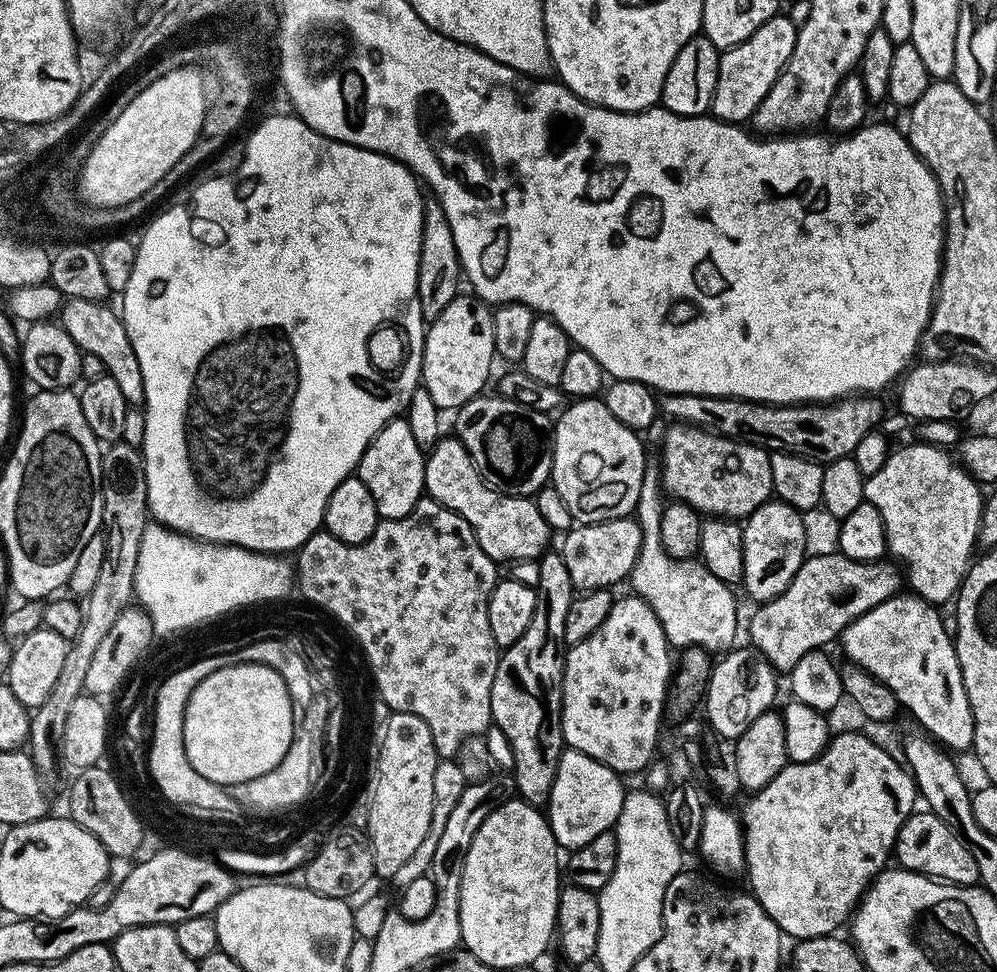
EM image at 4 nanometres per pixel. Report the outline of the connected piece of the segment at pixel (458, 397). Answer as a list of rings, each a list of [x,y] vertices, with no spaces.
[[[457,294],[438,314],[438,318],[427,325],[424,334],[424,370],[422,373],[422,386],[434,398],[434,402],[442,410],[455,410],[470,402],[475,396],[485,391],[484,383],[492,372],[492,360],[496,356],[494,346],[494,322],[492,321],[492,308],[475,295]]]

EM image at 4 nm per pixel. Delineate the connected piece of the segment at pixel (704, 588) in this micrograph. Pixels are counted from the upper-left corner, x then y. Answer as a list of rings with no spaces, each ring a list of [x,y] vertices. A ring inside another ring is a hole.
[[[650,458],[644,463],[642,485],[634,518],[639,521],[643,532],[639,556],[633,561],[628,575],[631,591],[643,597],[655,616],[662,622],[663,632],[669,645],[676,650],[689,646],[700,646],[709,652],[722,652],[735,645],[738,630],[738,606],[735,592],[720,579],[706,570],[703,561],[697,559],[676,559],[670,557],[660,540],[661,515],[665,508],[664,491],[661,482],[660,463]]]

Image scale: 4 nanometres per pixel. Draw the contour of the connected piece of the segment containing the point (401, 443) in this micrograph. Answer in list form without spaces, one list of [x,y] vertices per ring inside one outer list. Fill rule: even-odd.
[[[404,418],[392,420],[369,442],[360,459],[358,475],[370,494],[374,494],[374,502],[383,519],[397,520],[416,508],[416,504],[425,495],[425,459],[425,449],[414,442],[414,434],[410,434],[410,426]]]

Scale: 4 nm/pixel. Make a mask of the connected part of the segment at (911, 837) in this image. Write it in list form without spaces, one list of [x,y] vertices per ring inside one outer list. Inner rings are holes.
[[[927,810],[913,811],[908,817],[896,839],[894,856],[895,859],[900,859],[897,860],[899,867],[910,872],[921,872],[937,882],[972,886],[980,879],[978,866],[970,855],[970,850],[966,850],[966,846],[958,842],[954,830],[950,830],[950,826],[942,822],[942,818]]]

